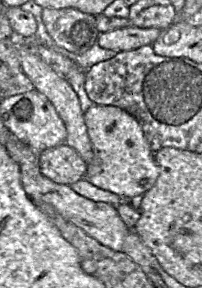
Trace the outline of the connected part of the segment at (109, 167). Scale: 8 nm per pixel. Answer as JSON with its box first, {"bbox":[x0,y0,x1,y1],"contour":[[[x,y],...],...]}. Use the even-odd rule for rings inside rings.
{"bbox":[84,104,159,200],"contour":[[[93,104],[84,113],[84,121],[93,147],[93,158],[87,165],[85,178],[123,200],[150,190],[159,176],[159,166],[138,121],[119,107],[98,104]]]}

